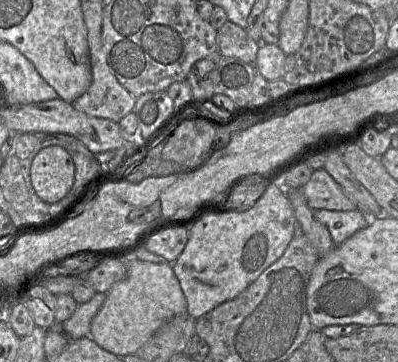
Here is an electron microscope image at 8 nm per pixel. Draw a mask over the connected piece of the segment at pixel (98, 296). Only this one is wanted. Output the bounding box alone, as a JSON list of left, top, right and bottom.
[62,292,107,341]

